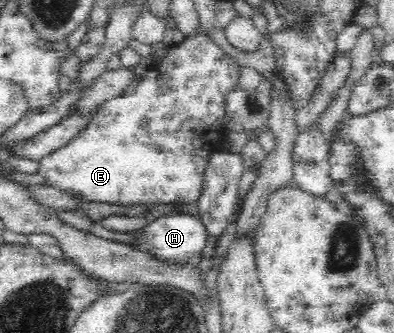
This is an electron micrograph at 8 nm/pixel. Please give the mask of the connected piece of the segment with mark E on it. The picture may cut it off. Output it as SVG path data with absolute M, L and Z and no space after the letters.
M208 35L190 36L184 40L178 47L170 47L168 54L162 60L159 67L153 68L142 81L133 81L124 90L122 95L101 103L96 109L96 117L90 121L90 125L74 137L66 145L60 149L54 149L46 155L42 155L38 159L38 167L36 167L36 174L31 178L32 180L42 183L58 191L68 192L71 195L76 195L78 199L88 203L108 203L116 205L130 205L130 204L190 204L196 203L200 189L202 189L202 181L204 181L204 160L208 159L210 153L215 152L216 145L220 142L221 132L224 129L225 113L221 106L223 95L236 84L237 66L234 64L234 59L229 54L224 54L218 46Z

